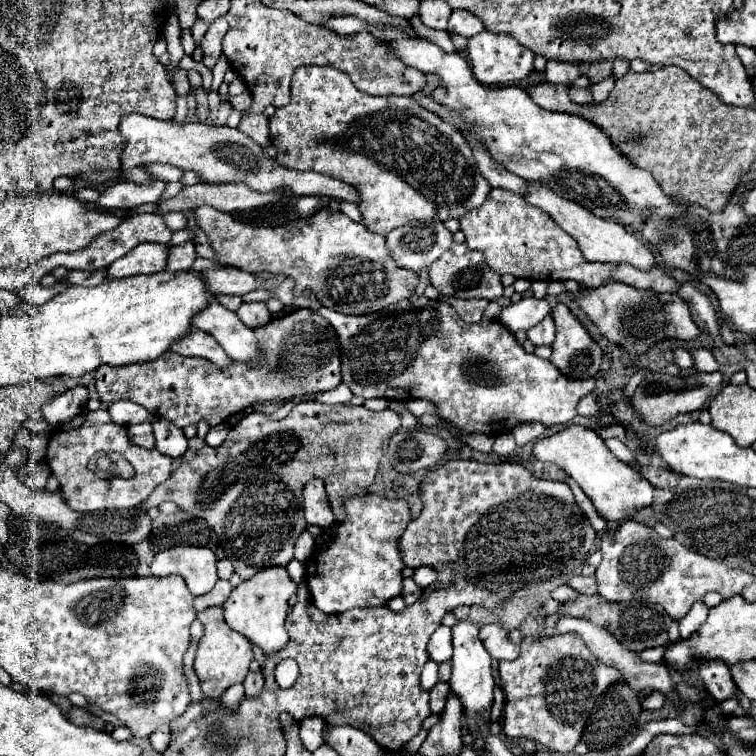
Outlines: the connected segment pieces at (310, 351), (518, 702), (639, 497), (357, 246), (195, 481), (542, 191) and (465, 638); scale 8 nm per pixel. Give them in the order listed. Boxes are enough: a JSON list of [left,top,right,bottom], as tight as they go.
[[97,308,341,428],[499,634,623,752],[533,426,651,522],[195,206,417,314],[141,402,401,580],[523,182,655,270],[449,618,495,750]]

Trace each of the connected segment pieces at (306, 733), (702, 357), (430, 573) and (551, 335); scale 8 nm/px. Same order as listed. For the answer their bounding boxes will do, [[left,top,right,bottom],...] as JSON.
[[301,718,325,752],[689,348,719,372],[413,568,437,588],[527,316,555,346]]

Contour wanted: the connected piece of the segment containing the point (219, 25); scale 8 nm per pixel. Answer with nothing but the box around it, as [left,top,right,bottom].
[199,18,229,70]

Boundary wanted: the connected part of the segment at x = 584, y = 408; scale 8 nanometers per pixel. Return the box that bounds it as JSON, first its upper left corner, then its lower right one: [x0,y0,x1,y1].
[577,392,599,416]

